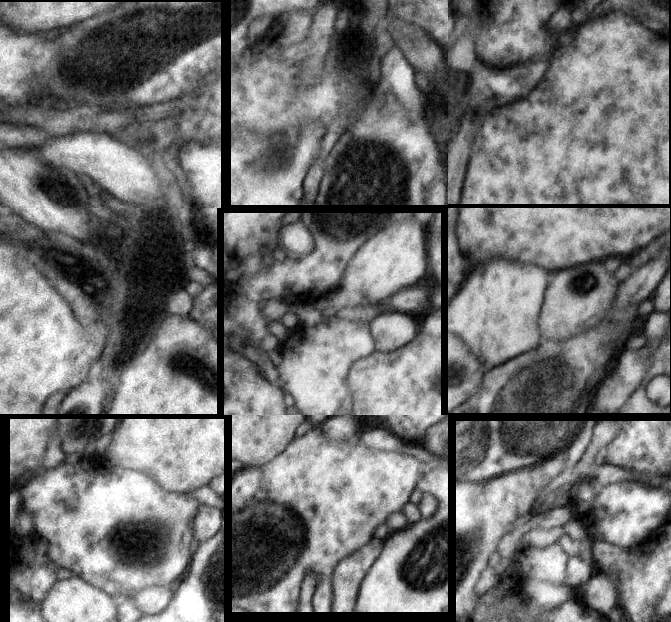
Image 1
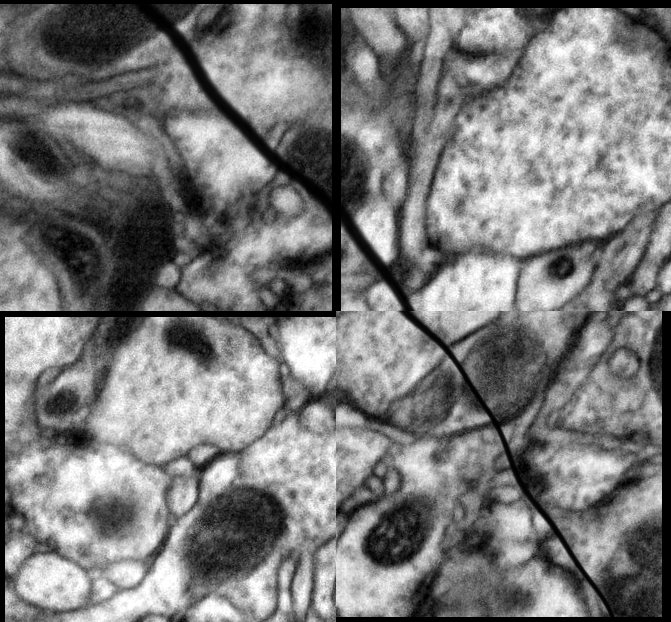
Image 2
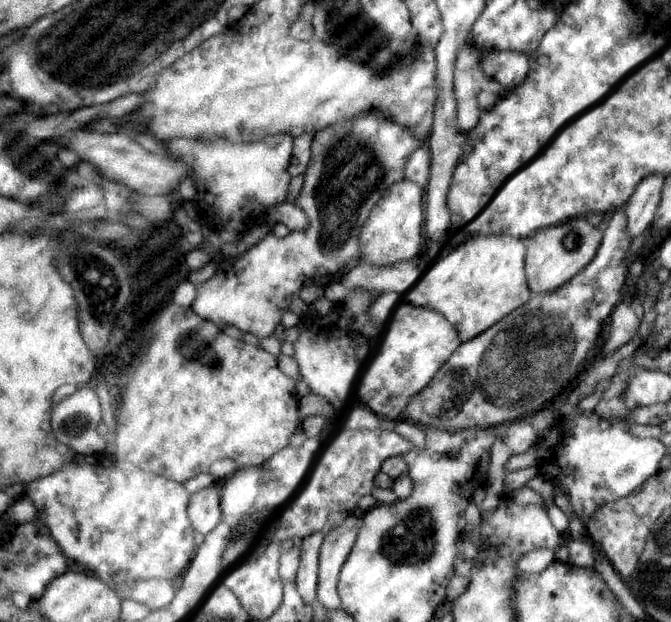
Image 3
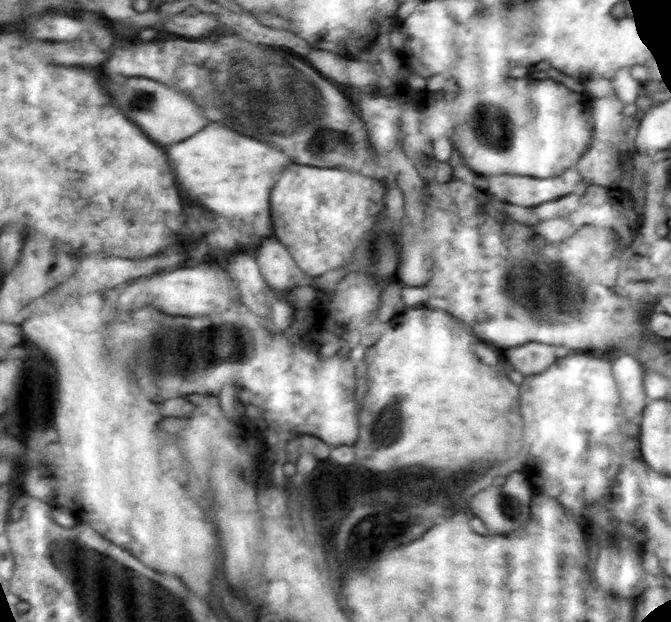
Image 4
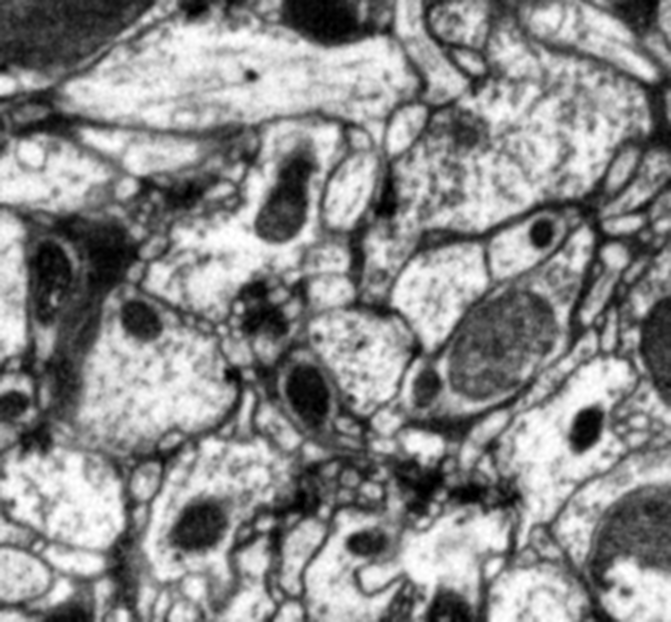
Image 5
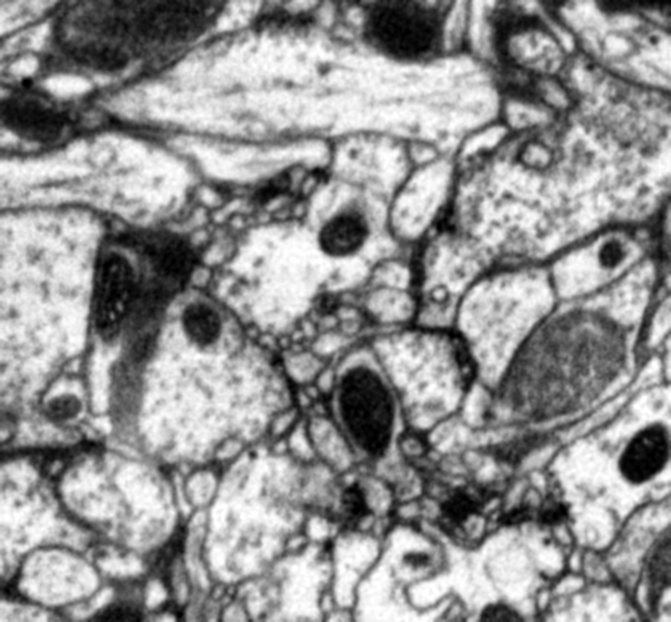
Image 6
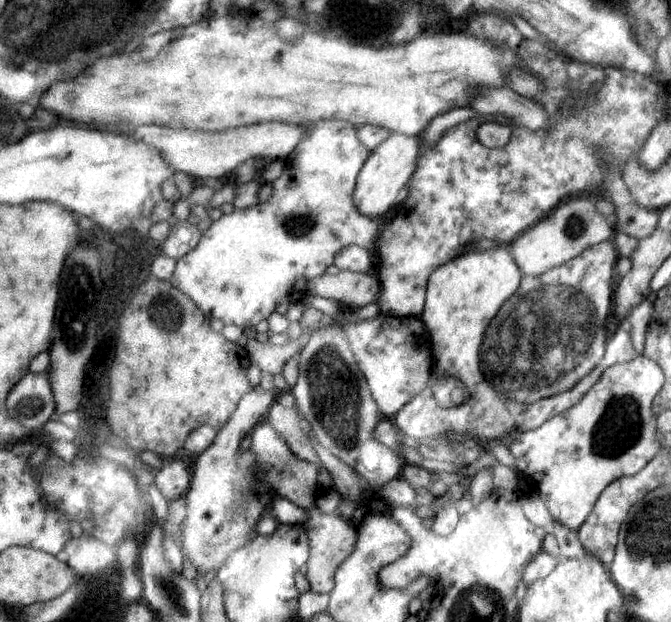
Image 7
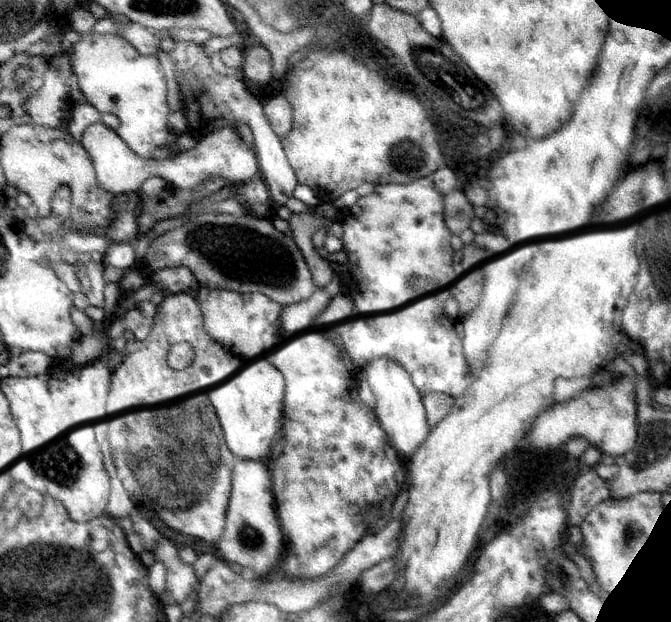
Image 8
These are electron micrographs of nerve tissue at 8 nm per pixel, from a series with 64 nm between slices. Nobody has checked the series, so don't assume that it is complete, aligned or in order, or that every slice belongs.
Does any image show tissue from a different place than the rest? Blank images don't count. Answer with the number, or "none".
none

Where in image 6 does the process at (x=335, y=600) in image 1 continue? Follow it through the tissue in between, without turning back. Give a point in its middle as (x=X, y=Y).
(x=353, y=553)

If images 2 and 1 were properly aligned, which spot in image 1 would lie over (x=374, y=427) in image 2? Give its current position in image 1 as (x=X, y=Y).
(x=411, y=452)

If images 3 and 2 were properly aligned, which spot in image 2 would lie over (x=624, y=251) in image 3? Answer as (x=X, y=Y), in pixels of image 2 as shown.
(x=617, y=275)

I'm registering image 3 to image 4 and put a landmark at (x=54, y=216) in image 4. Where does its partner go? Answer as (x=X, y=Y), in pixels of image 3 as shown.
(x=523, y=126)

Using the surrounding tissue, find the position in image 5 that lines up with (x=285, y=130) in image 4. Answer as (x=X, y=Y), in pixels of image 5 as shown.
(x=453, y=354)

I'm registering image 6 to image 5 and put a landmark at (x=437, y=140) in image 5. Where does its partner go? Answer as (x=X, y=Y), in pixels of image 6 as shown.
(x=505, y=162)

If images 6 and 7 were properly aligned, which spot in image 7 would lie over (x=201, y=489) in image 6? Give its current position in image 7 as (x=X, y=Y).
(x=172, y=482)

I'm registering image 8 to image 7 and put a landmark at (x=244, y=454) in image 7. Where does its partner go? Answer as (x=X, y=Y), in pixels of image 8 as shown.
(x=241, y=141)

